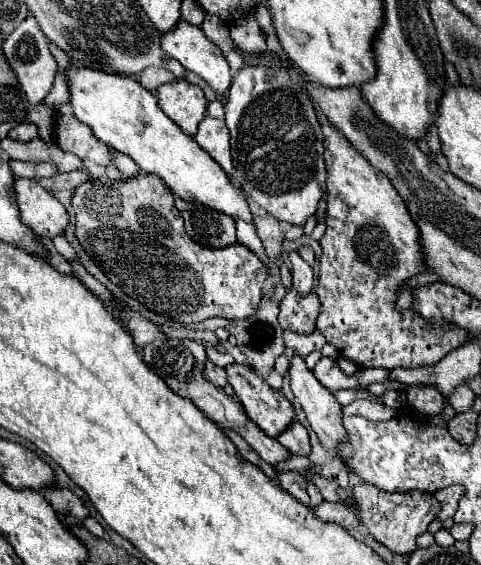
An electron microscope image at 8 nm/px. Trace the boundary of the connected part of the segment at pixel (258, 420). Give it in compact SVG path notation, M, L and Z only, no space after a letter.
M231 364L225 368L227 376L229 376L229 384L235 390L235 396L241 400L247 416L271 438L279 436L281 432L285 432L293 420L295 420L295 410L293 404L283 396L281 390L273 390L261 376L257 376L257 372L251 366L243 366L243 364Z

